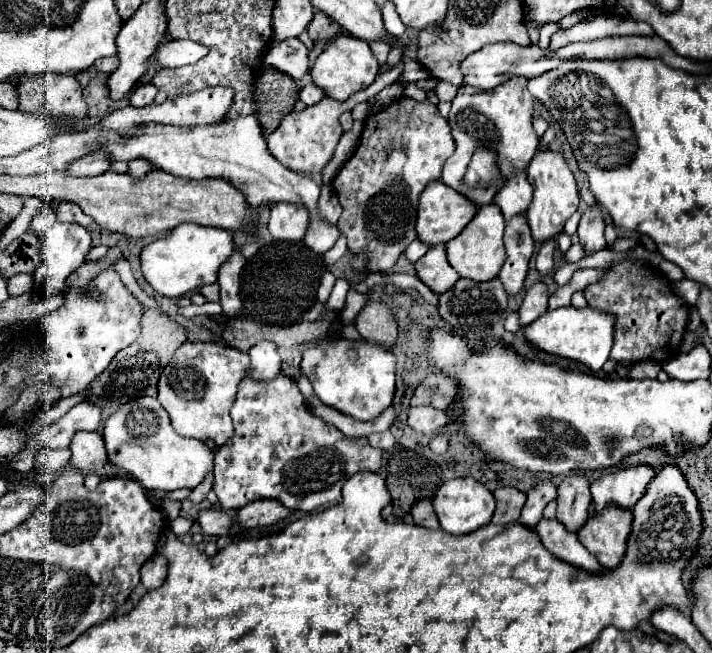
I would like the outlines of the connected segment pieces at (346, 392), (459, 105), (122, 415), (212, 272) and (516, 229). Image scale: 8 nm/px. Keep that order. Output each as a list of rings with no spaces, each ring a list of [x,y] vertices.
[[[348,339],[310,347],[302,353],[300,361],[300,371],[310,377],[318,399],[360,421],[376,419],[384,409],[392,405],[392,397],[396,391],[394,367],[396,357],[392,351],[380,345]]]
[[[516,77],[492,91],[482,91],[476,87],[462,85],[452,101],[452,111],[448,123],[452,127],[452,137],[456,141],[456,151],[448,157],[442,169],[441,180],[446,185],[452,185],[456,191],[466,193],[462,183],[466,175],[466,167],[470,163],[472,153],[484,143],[498,155],[498,163],[510,169],[524,169],[534,153],[538,151],[538,135],[532,127],[532,113],[534,113],[534,97],[526,89],[528,79]]]
[[[142,397],[120,407],[104,425],[104,441],[110,463],[124,469],[146,489],[194,489],[214,471],[214,449],[200,439],[178,435],[156,397]]]
[[[182,223],[172,229],[170,235],[156,239],[142,249],[142,273],[156,293],[176,299],[186,295],[188,291],[196,291],[208,283],[216,283],[218,269],[230,259],[234,249],[236,245],[232,231],[204,227],[198,223]]]
[[[516,215],[510,221],[506,221],[504,245],[506,245],[508,257],[498,277],[504,283],[504,289],[508,293],[518,293],[522,289],[522,283],[528,271],[528,261],[534,253],[534,241],[524,215]]]

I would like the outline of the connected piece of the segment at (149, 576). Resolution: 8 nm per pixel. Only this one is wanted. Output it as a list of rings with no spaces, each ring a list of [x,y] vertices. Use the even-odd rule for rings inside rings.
[[[154,555],[152,559],[148,559],[148,563],[144,563],[144,567],[140,569],[142,575],[142,585],[144,589],[152,591],[158,589],[168,575],[168,559],[164,555]]]

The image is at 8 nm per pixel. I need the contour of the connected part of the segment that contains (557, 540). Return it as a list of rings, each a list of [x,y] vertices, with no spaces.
[[[542,519],[536,525],[536,533],[538,533],[542,545],[560,561],[580,567],[588,573],[604,571],[604,567],[598,563],[598,559],[588,553],[588,549],[578,541],[578,537],[572,535],[570,531],[564,531],[564,527],[560,527],[560,523],[556,523],[554,519],[552,521]]]

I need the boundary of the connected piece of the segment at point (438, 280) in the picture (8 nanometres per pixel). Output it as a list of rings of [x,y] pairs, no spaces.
[[[444,245],[430,247],[428,253],[420,261],[416,261],[416,275],[438,295],[454,287],[454,283],[460,279],[460,275],[452,269],[452,265],[446,259]]]

